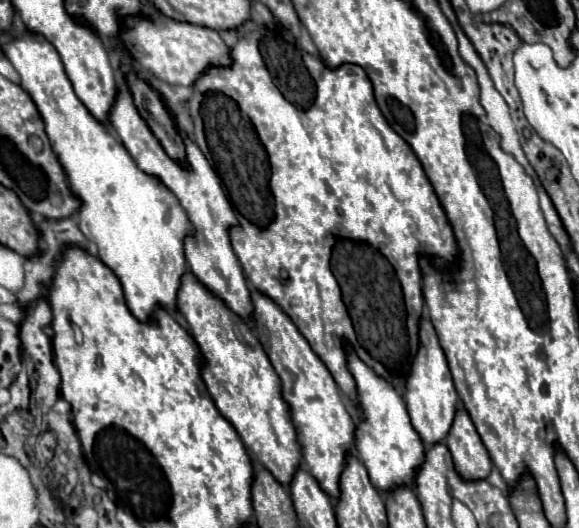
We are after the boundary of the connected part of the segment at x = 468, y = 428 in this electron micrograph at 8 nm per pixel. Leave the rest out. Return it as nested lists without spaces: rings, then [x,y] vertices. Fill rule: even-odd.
[[[458,409],[452,429],[446,437],[446,447],[452,453],[452,461],[456,473],[466,481],[480,481],[486,479],[492,471],[490,455],[474,429],[468,413]]]

